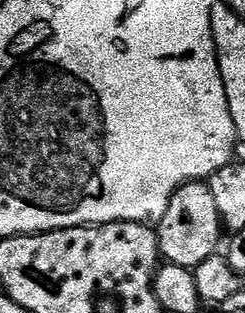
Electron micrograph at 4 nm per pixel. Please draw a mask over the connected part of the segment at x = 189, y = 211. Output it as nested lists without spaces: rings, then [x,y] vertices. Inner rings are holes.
[[[191,181],[179,187],[178,192],[168,201],[168,209],[156,230],[158,249],[166,263],[193,269],[200,265],[200,261],[208,261],[208,257],[219,250],[224,239],[222,218],[216,209],[216,201],[212,198],[209,182]]]

